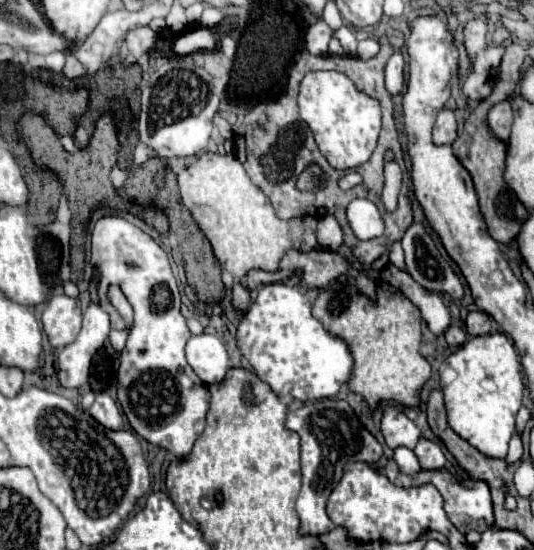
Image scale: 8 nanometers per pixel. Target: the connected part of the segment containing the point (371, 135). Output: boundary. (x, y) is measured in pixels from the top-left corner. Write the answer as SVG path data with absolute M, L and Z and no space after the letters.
M309 72L299 86L299 112L309 124L321 154L333 168L357 168L371 158L381 130L381 106L375 98L357 90L345 74Z

